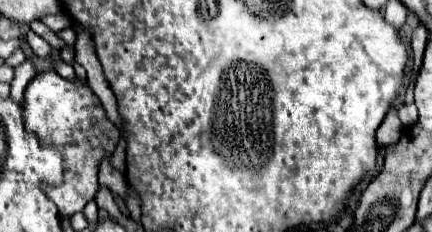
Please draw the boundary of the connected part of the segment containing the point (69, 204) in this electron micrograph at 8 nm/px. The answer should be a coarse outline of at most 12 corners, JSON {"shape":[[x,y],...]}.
{"shape":[[55,71],[27,85],[23,119],[65,157],[61,215],[83,211],[121,137],[99,97]]}

